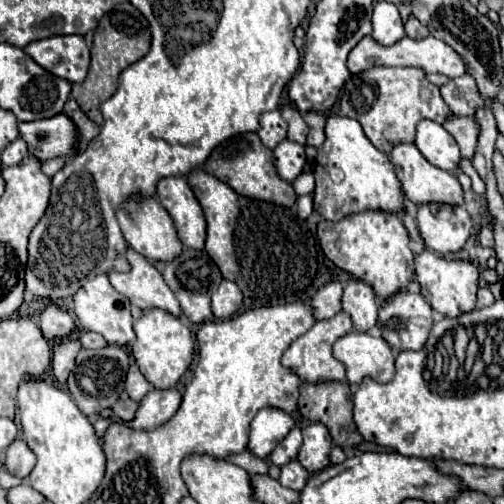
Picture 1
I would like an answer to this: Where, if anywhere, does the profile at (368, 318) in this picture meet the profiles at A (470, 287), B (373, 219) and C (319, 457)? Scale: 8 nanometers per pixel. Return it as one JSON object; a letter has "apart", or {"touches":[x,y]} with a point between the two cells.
{"A":"apart","B":{"touches":[367,283]},"C":"apart"}

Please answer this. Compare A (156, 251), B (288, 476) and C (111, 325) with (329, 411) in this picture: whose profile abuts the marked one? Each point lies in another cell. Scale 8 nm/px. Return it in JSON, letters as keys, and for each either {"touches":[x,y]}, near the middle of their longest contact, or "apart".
{"A":"apart","B":"apart","C":"apart"}

